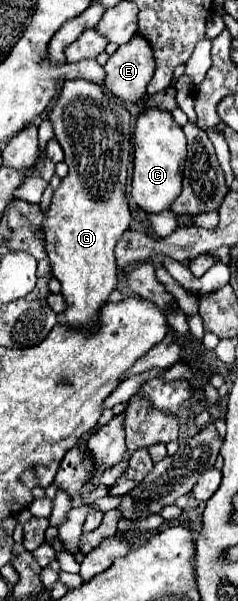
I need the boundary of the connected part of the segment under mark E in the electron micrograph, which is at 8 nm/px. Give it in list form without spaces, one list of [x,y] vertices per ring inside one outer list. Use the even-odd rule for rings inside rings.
[[[134,36],[128,44],[120,46],[120,48],[110,56],[110,60],[108,60],[106,66],[104,66],[104,72],[106,72],[106,76],[104,76],[104,88],[106,88],[112,96],[120,98],[122,102],[126,102],[126,104],[136,104],[138,100],[144,98],[144,94],[146,94],[146,84],[150,82],[150,78],[152,78],[152,74],[154,74],[154,58],[152,58],[152,48],[150,48],[150,44],[148,44],[144,38]]]

